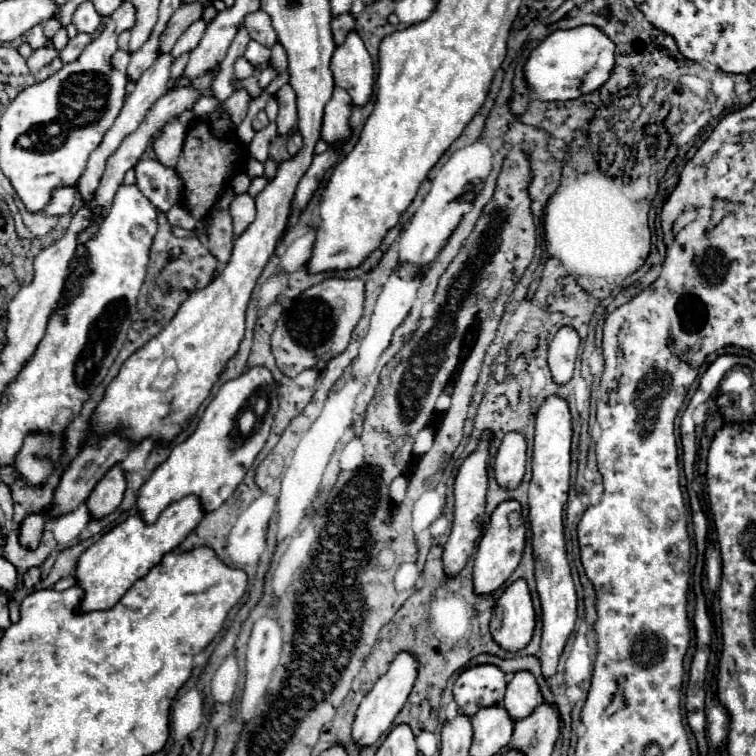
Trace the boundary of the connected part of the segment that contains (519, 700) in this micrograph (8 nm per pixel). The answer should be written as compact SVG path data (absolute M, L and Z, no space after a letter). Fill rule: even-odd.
M520 670L514 674L514 678L508 682L506 696L504 696L504 708L512 716L512 720L526 718L538 704L542 702L540 688L536 684L536 678L528 670Z

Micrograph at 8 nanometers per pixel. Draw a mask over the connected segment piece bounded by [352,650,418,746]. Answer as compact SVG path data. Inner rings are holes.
M400 650L400 654L396 654L396 658L390 662L388 672L384 676L380 676L380 680L364 696L364 700L356 712L356 720L352 726L352 738L358 746L374 744L382 736L382 732L386 732L392 726L396 714L400 712L400 708L404 706L404 702L408 700L408 696L414 688L416 676L418 676L418 658L408 650Z

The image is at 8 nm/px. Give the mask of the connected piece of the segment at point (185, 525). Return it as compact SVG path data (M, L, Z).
M186 496L170 504L154 524L144 524L138 514L132 514L126 522L114 526L96 544L92 544L76 562L74 576L76 584L84 590L84 596L80 598L74 612L86 614L96 610L110 610L136 580L146 576L152 566L156 566L168 552L176 550L184 542L184 538L202 520L202 516L204 512L198 498Z

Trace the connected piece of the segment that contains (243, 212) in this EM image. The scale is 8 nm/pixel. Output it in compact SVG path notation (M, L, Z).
M234 194L230 202L230 214L234 220L234 234L240 236L256 218L256 202L250 194Z

